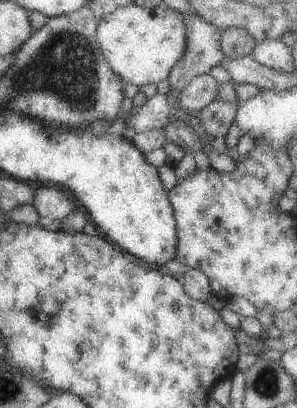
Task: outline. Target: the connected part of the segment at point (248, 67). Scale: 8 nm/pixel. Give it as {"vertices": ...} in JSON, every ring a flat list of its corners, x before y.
{"vertices":[[250,55,235,60,223,57,218,65,223,67,234,84,255,84,263,90,275,90,275,70,255,62]]}

